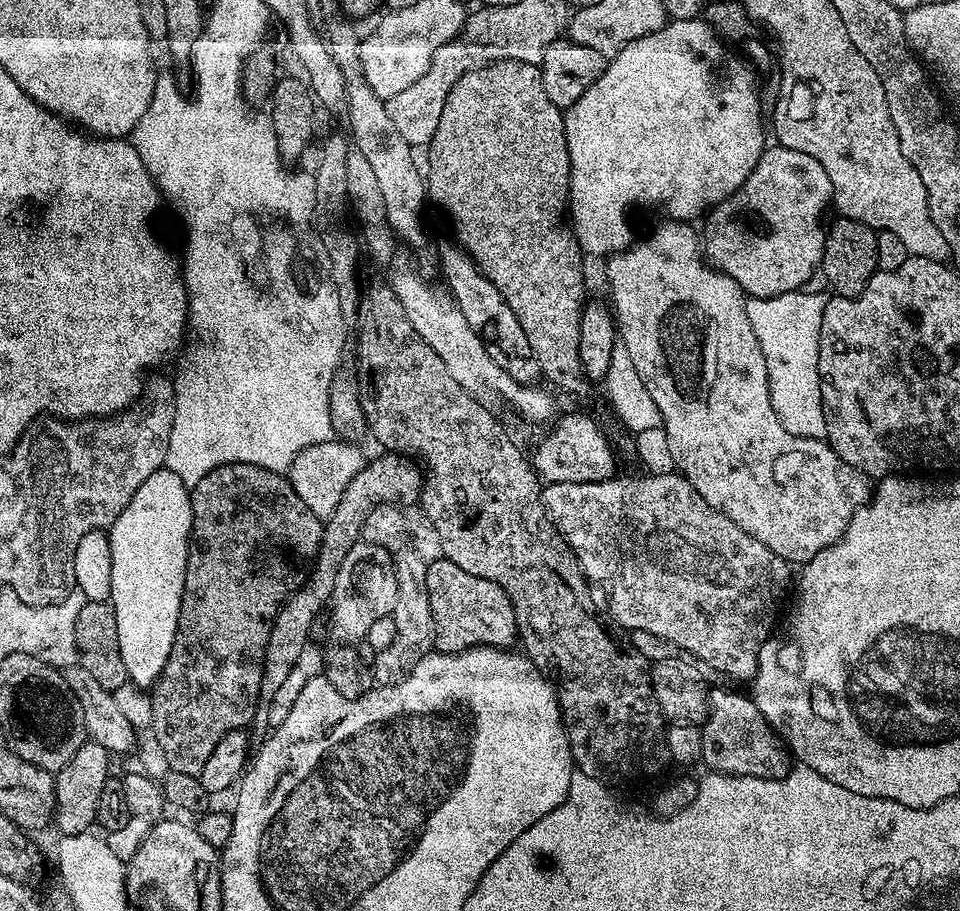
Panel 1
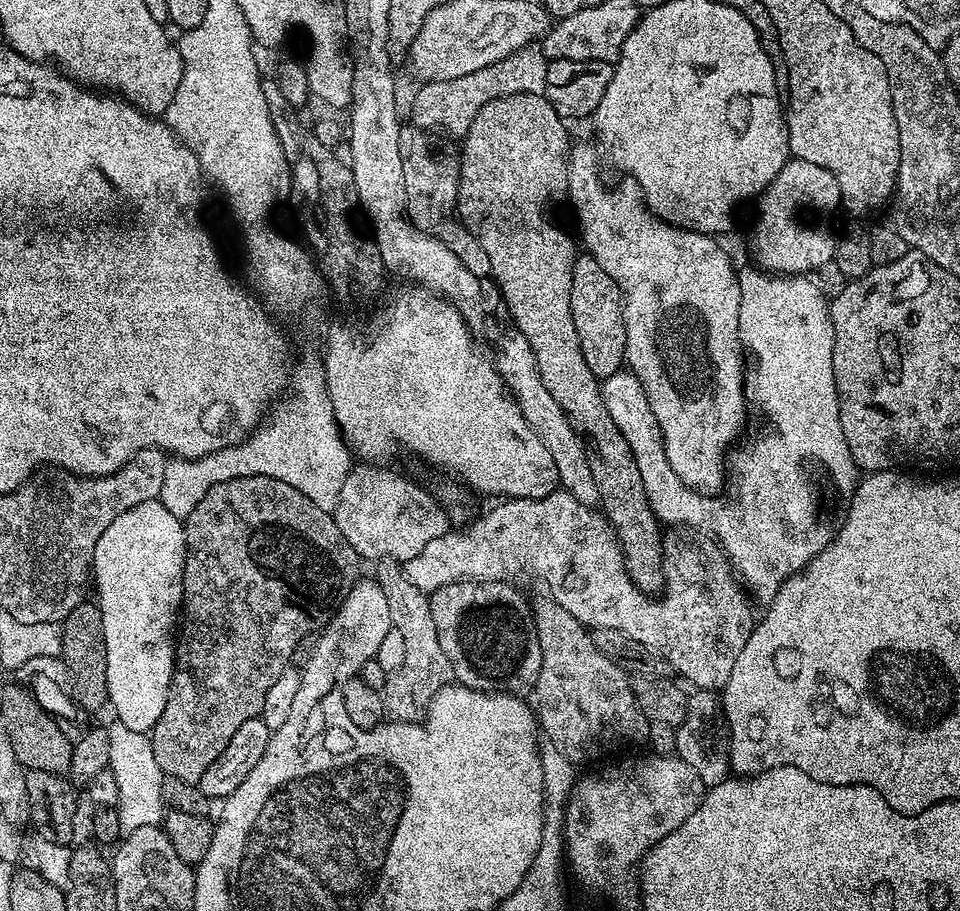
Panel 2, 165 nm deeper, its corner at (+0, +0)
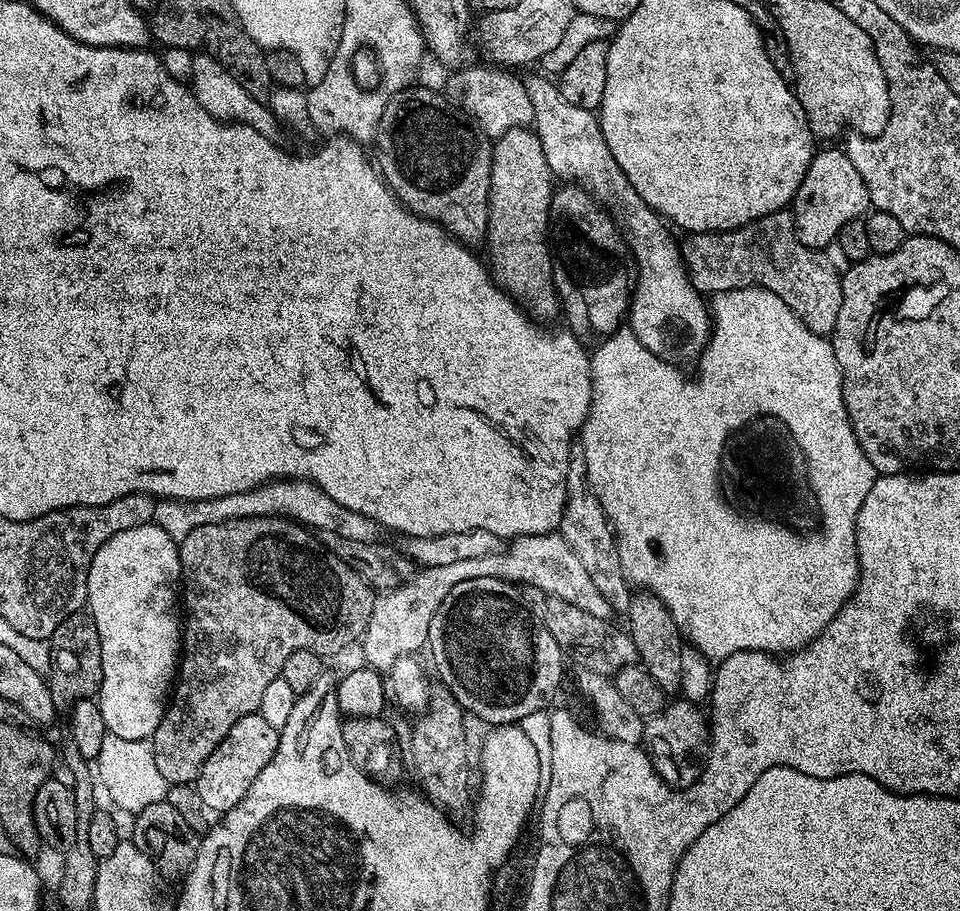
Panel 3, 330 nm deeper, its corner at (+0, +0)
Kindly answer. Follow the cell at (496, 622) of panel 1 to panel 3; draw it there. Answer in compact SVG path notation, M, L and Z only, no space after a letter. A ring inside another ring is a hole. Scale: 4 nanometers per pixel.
M479 576L458 582L458 586L446 594L430 622L426 648L432 651L432 664L441 682L448 687L447 693L460 703L469 717L477 716L488 726L519 725L530 714L545 711L564 680L565 651L525 604L521 589L507 580Z

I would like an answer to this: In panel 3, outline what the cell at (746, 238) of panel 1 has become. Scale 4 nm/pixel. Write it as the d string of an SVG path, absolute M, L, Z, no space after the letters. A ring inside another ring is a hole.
M836 146L813 155L806 178L802 178L802 186L798 186L791 202L790 211L796 221L797 238L806 246L824 250L831 240L833 243L839 237L846 222L861 219L868 207L868 191L866 182L862 182L862 174L858 174L843 147Z

